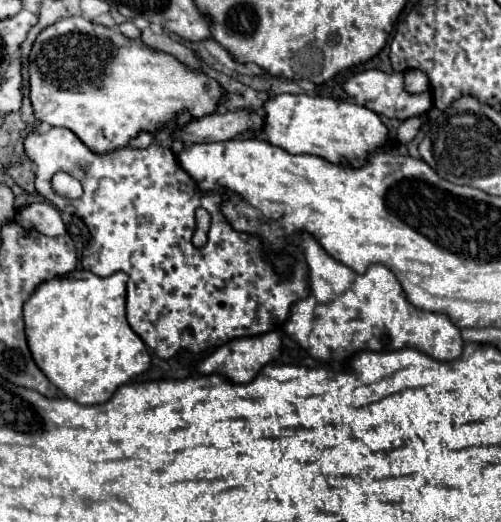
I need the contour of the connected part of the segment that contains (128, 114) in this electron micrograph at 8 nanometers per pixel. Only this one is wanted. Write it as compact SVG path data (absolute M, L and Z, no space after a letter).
M68 17L46 27L30 53L30 99L36 119L74 131L98 155L128 147L126 141L142 129L162 131L184 111L192 117L212 115L224 93L216 79L192 71L170 53L158 53L84 17Z

